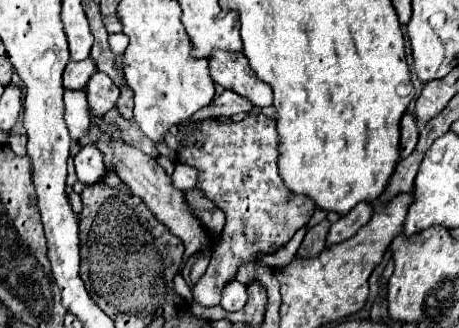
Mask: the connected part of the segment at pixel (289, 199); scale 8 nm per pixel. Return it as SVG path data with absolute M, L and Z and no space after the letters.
M249 115L243 121L237 123L221 123L217 119L205 119L199 125L199 131L185 141L187 149L179 151L179 161L193 165L199 171L199 181L197 187L217 205L225 211L225 227L223 227L223 241L221 245L215 247L211 255L211 263L205 271L205 275L195 283L193 287L193 301L211 307L219 305L221 299L221 285L229 279L235 277L237 265L241 261L251 261L255 253L271 253L273 247L285 245L299 227L303 227L313 211L315 211L315 201L307 195L299 195L287 189L287 185L281 181L279 175L279 133L275 127L275 119L269 119L265 115Z

